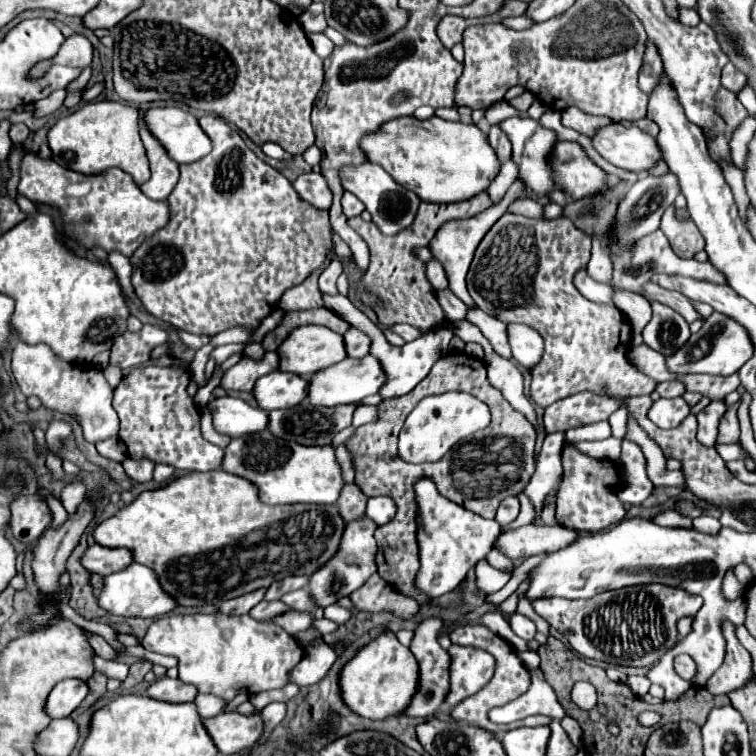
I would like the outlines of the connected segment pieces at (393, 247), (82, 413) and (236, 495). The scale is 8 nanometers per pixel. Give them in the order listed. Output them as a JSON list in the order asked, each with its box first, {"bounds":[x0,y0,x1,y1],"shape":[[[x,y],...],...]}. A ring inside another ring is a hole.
[{"bounds":[349,193,491,331],"shape":[[[479,193],[479,195],[475,195],[475,199],[467,199],[467,201],[459,201],[459,203],[447,203],[447,205],[423,201],[419,205],[419,211],[417,211],[413,225],[409,229],[401,231],[399,235],[393,235],[393,237],[381,235],[381,231],[373,223],[363,221],[361,217],[349,219],[349,225],[363,237],[363,241],[369,245],[369,251],[371,251],[371,265],[363,275],[365,287],[371,289],[371,293],[379,295],[387,303],[385,309],[377,311],[379,323],[383,323],[383,325],[409,323],[417,329],[431,331],[433,327],[437,327],[439,323],[445,321],[445,313],[439,307],[435,291],[425,277],[425,263],[421,259],[417,259],[413,251],[417,247],[427,247],[429,241],[433,239],[433,235],[437,233],[437,229],[441,227],[441,223],[453,221],[453,219],[469,219],[473,215],[485,211],[489,205],[491,205],[491,201],[489,201],[487,193]]]},{"bounds":[13,341,119,443],"shape":[[[17,341],[13,347],[13,375],[21,387],[25,397],[37,395],[41,403],[51,410],[69,415],[81,425],[83,437],[89,443],[97,443],[101,439],[113,437],[119,431],[119,419],[111,405],[113,401],[113,387],[103,377],[101,367],[93,363],[69,363],[59,359],[49,345],[27,345]]]},{"bounds":[93,469,345,607],"shape":[[[219,469],[209,473],[187,473],[161,489],[143,491],[131,505],[103,521],[93,537],[103,547],[131,549],[135,561],[155,569],[161,587],[183,607],[213,607],[223,599],[269,587],[273,581],[289,575],[313,575],[313,571],[323,567],[337,553],[343,531],[345,521],[339,515],[337,505],[265,505],[259,501],[255,483]],[[223,573],[233,573],[233,581],[211,581]]]}]

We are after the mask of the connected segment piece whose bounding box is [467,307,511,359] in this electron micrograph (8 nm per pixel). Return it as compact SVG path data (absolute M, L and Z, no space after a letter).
M473 307L467 311L467 321L471 321L473 325L477 325L481 329L481 333L487 337L487 341L493 345L493 349L501 357L511 359L511 347L507 341L507 325L503 321L487 315L479 307Z

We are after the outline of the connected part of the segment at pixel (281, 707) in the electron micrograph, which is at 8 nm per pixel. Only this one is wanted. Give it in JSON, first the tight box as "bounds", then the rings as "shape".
{"bounds":[261,703,287,743],"shape":[[[271,703],[271,705],[267,705],[267,707],[261,711],[261,715],[267,719],[267,725],[269,725],[265,737],[261,739],[261,743],[267,741],[267,737],[271,735],[273,727],[275,727],[277,723],[281,723],[281,719],[285,717],[285,713],[287,713],[287,705],[285,705],[285,703]]]}

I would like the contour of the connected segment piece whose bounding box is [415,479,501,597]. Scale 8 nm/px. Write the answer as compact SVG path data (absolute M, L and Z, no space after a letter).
M421 479L415 485L419 505L419 559L421 569L417 575L417 587L429 597L441 597L465 579L467 571L475 567L495 545L501 533L497 521L487 521L477 513L463 509L461 505L439 495L433 481Z

